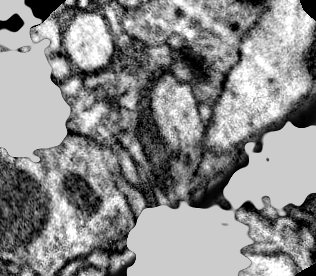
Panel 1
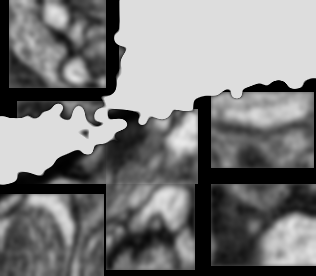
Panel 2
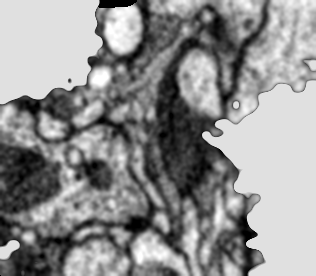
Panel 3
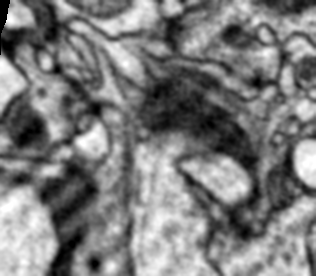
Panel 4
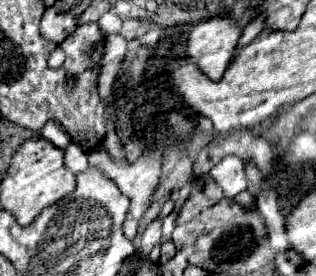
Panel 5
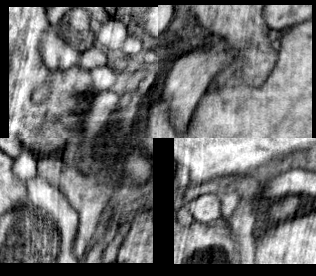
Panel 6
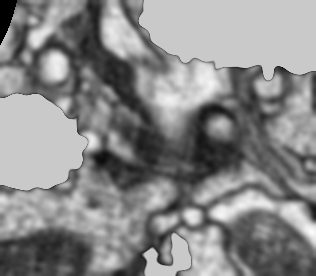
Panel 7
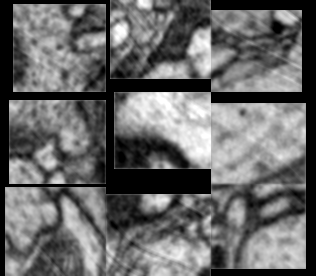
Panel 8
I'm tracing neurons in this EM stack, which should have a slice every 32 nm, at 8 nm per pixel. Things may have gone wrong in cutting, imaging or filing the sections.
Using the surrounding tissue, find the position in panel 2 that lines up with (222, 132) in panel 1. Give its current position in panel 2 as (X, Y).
(182, 135)

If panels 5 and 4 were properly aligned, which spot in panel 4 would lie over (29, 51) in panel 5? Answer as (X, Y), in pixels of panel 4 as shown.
(285, 16)

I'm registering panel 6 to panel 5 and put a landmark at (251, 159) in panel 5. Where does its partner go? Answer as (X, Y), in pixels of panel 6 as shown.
(232, 193)

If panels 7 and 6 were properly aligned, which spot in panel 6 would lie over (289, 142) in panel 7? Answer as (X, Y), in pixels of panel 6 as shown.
(128, 241)

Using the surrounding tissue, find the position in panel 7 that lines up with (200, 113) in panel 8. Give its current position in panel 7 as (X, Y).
(181, 76)

